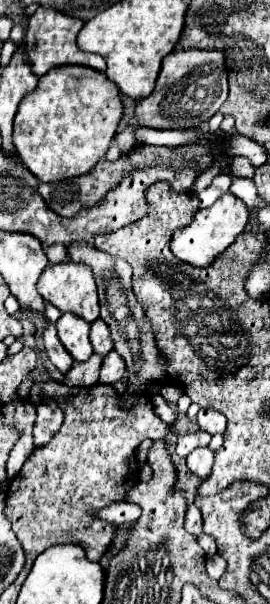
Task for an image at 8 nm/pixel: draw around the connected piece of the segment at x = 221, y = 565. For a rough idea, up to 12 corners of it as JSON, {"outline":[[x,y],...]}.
{"outline":[[220,554],[206,558],[210,580],[220,580],[226,562]]}

